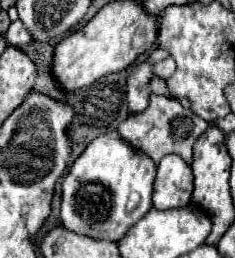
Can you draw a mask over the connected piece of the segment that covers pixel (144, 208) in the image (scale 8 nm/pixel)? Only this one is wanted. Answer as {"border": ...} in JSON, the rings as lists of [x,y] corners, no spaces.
{"border":[[[106,132],[92,140],[86,150],[76,158],[70,172],[66,174],[62,182],[62,224],[76,232],[86,234],[96,240],[114,240],[118,242],[130,226],[134,226],[150,208],[152,208],[152,186],[156,178],[156,164],[142,152],[140,148],[134,148],[128,140],[122,140],[116,132]]]}

